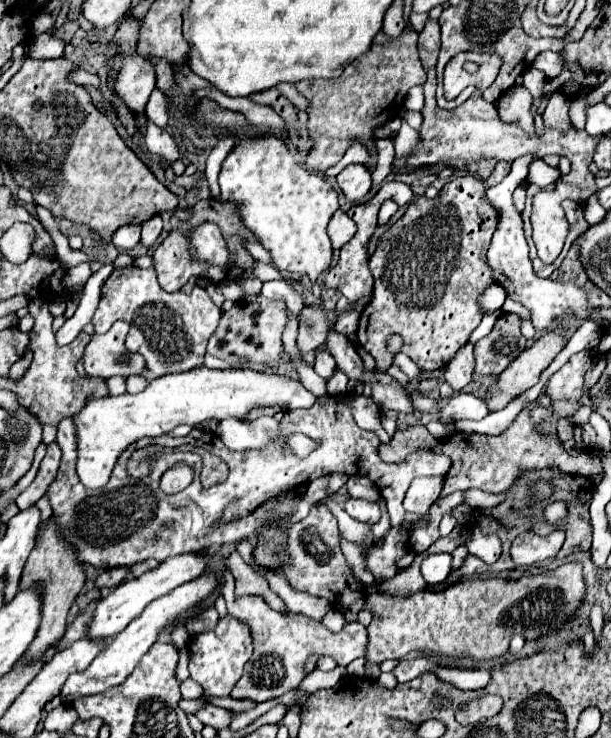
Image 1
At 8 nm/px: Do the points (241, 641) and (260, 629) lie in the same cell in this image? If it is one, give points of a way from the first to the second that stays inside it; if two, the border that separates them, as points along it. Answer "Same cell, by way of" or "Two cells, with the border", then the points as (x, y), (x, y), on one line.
Two cells, with the border (228, 614), (234, 615), (238, 620), (249, 625), (254, 645), (253, 654), (245, 665), (243, 676), (233, 687), (230, 696)

